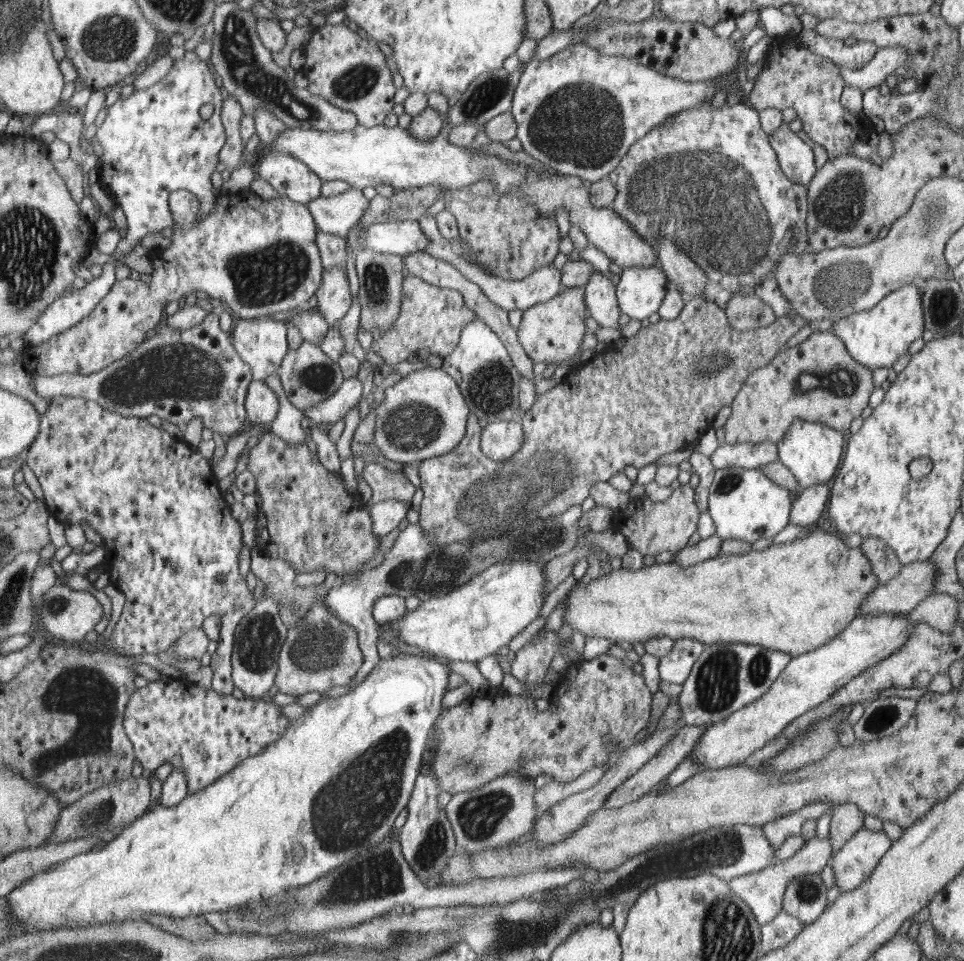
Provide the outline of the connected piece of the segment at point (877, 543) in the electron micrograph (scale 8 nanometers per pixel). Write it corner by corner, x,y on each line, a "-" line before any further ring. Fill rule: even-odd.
876,537
865,538
860,549
864,551
864,556
868,557
868,564
872,565
878,584
888,583
900,572
901,564
898,556
884,540

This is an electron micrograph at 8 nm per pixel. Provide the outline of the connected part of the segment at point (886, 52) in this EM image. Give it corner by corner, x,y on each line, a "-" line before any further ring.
888,46
888,48
880,48
870,62
858,69
840,65
838,74
842,76
846,85
864,92
879,87
889,74
896,74
898,67
908,67
908,61
910,61
910,54
906,48

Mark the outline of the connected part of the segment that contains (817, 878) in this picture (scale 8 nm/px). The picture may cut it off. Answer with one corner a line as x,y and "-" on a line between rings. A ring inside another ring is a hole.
804,872
787,883
782,912
794,916
802,924
812,924
827,907
827,890
820,874

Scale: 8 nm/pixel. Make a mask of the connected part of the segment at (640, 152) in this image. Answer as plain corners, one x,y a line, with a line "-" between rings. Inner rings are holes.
706,100
704,104
678,112
673,116
668,116
668,120
660,122
658,126
652,128
643,139
640,139
628,150
628,154
624,155
618,166
611,172
609,177
612,184
616,187
616,198
611,205
620,216
631,225
631,228
643,237
645,240
655,241
655,236
659,238
674,238
674,241
682,248
683,252
688,257
693,258
706,274
715,282
718,282
727,293
730,291
733,294
740,294
740,288
753,290
760,287
763,280
768,278
768,275
774,273
775,268
778,268
779,257
782,254
804,254
808,252
807,248
807,212
808,187
802,184
796,184
791,180
786,173
783,172
782,166
779,164
778,154
775,152
774,146
771,144
770,136
764,134
765,130
760,128
760,120
758,120
758,111
750,110
744,103
737,103
736,106
724,104
721,108
714,108
712,100
-
663,220
667,220
667,230
660,233
659,225
663,224

